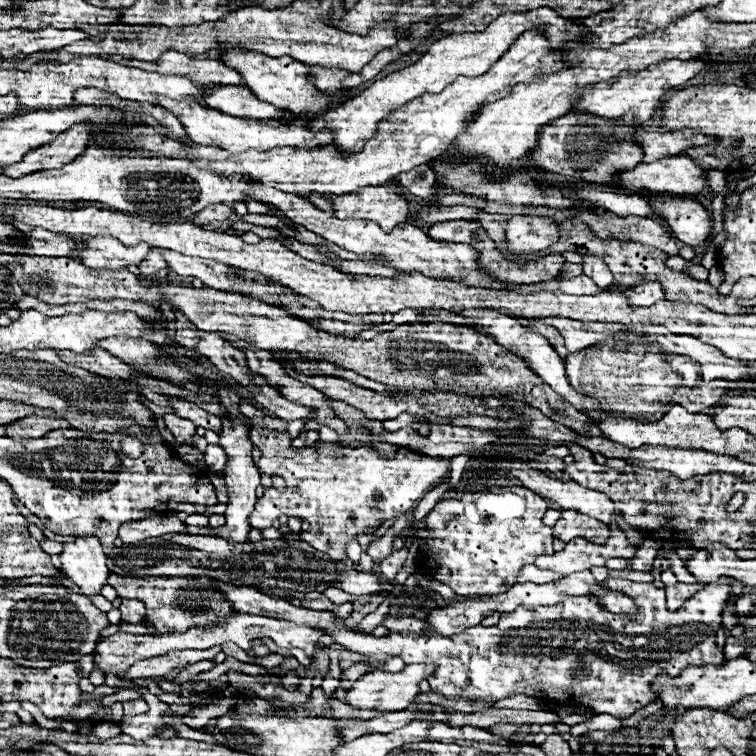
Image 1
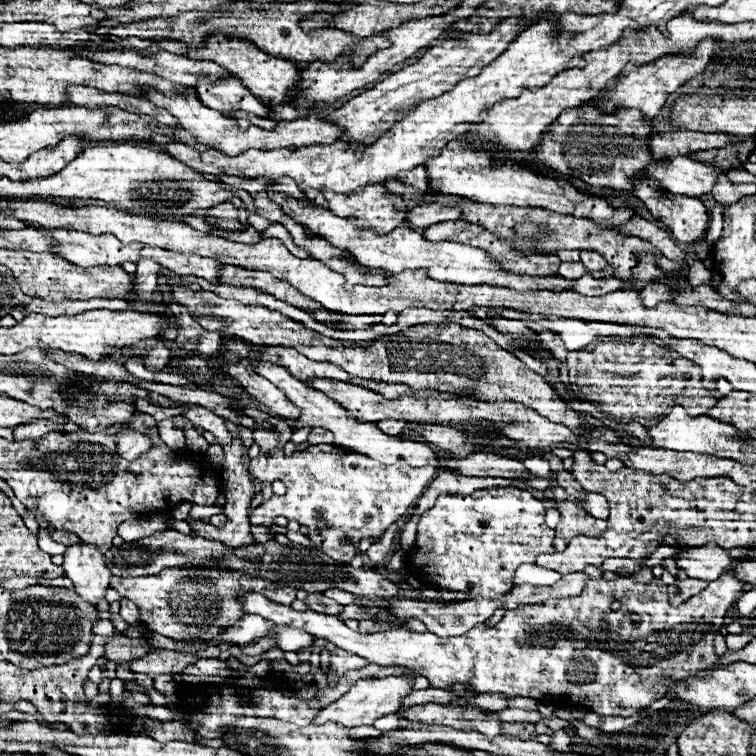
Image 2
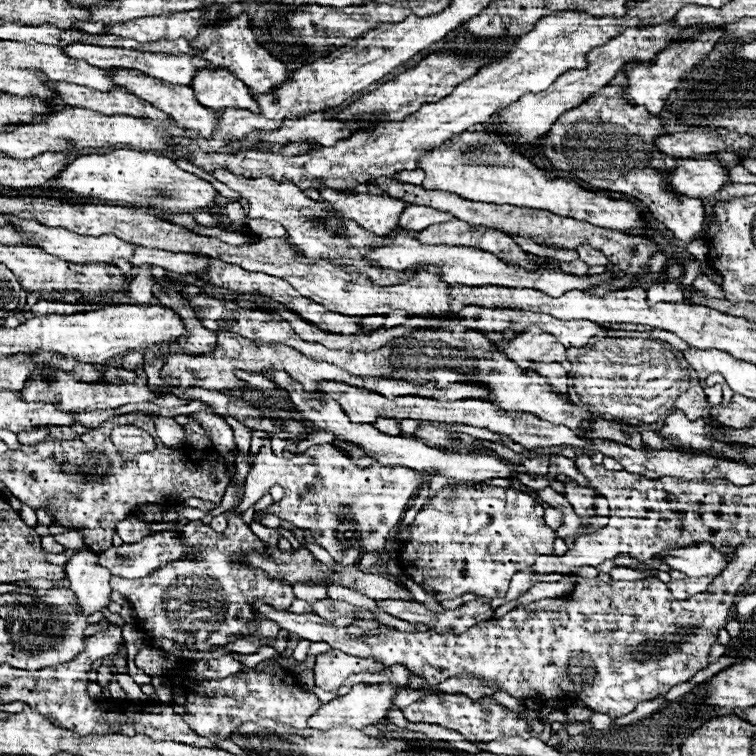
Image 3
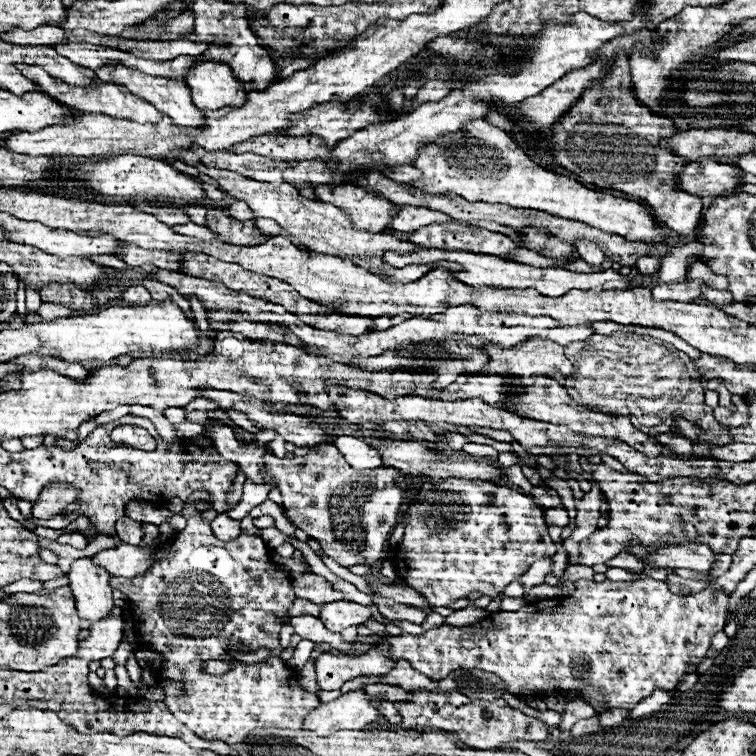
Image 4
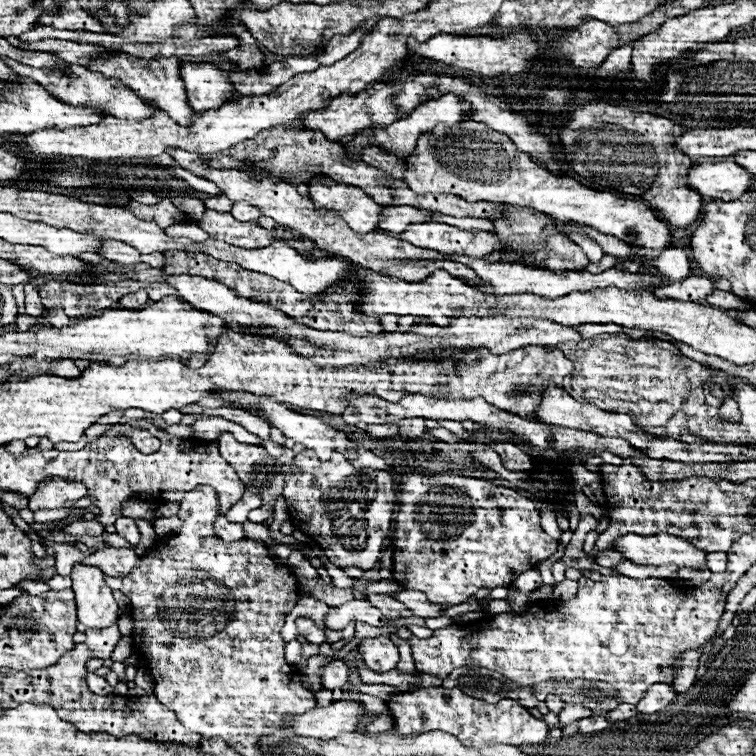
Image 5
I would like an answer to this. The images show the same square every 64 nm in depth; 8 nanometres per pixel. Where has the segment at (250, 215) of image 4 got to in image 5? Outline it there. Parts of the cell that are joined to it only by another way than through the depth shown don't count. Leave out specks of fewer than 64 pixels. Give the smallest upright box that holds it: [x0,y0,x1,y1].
[232,204,262,222]

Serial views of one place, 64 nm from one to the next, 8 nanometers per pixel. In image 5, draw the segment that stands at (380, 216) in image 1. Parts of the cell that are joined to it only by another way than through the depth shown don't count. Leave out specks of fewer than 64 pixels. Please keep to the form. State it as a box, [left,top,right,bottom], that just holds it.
[308,178,380,232]

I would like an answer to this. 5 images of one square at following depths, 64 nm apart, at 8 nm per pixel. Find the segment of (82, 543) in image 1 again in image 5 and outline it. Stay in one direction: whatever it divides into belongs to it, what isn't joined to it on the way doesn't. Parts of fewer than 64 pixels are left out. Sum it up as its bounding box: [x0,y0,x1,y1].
[70,566,118,630]

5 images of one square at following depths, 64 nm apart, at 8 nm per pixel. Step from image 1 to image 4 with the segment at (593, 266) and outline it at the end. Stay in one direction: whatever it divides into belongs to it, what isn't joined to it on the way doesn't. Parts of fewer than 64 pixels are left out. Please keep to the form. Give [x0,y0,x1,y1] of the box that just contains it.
[574,240,606,266]

